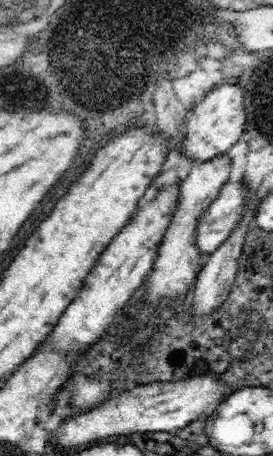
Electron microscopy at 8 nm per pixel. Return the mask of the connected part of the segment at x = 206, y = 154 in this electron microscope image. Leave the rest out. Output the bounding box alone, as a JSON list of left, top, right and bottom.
[180,84,246,163]

